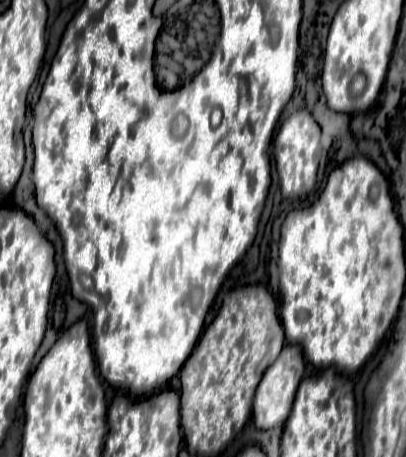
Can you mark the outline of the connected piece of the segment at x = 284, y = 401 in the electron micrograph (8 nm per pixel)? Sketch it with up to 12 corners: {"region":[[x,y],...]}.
{"region":[[285,344],[253,400],[257,428],[285,424],[305,376],[303,350]]}

